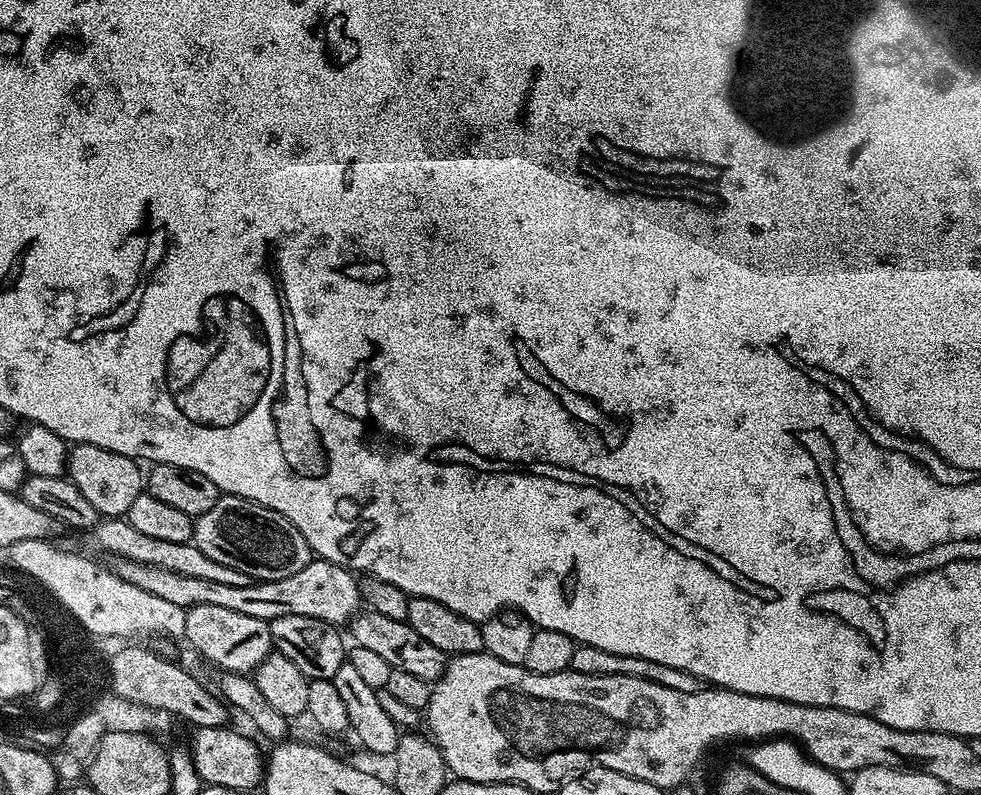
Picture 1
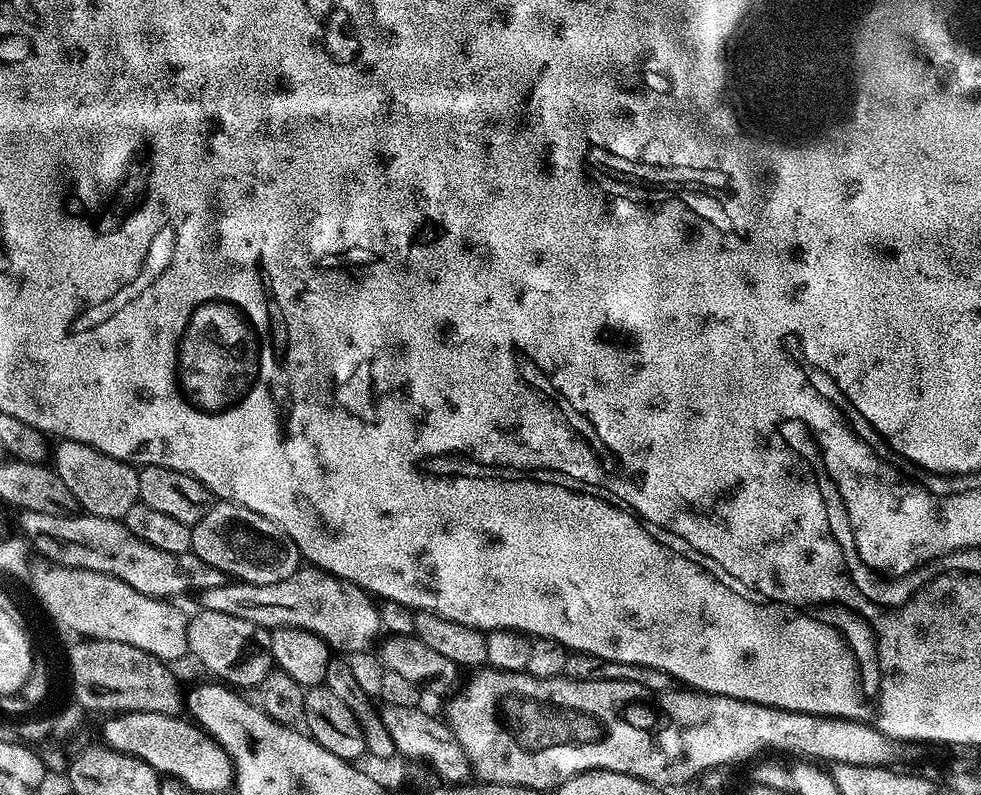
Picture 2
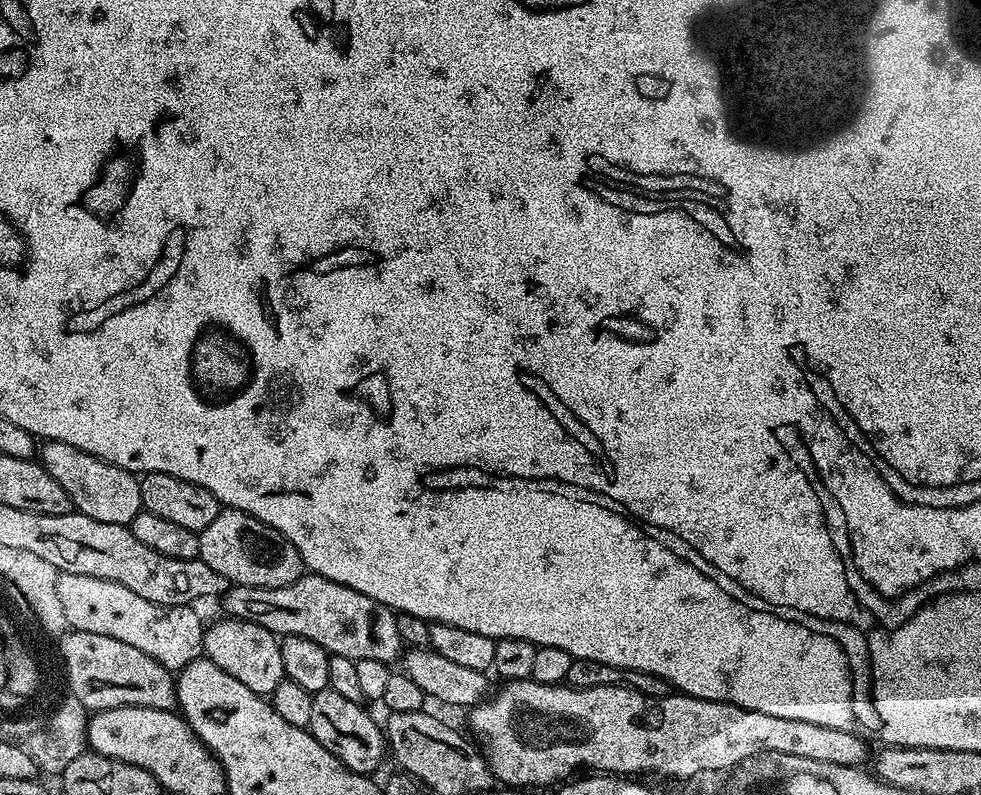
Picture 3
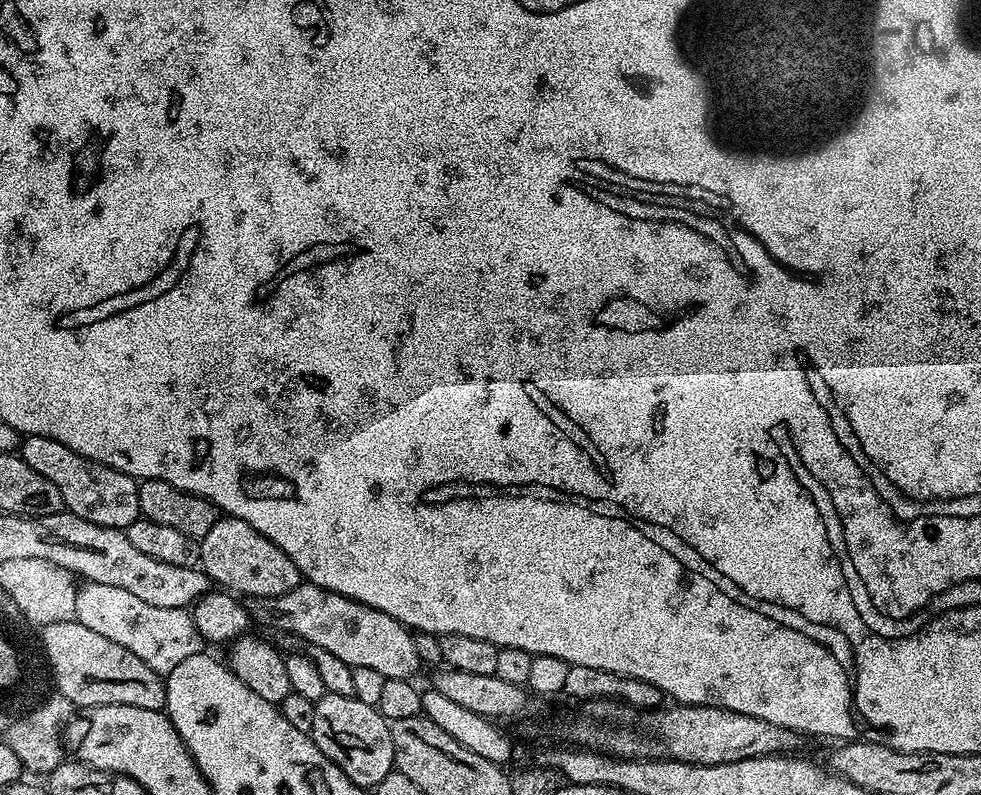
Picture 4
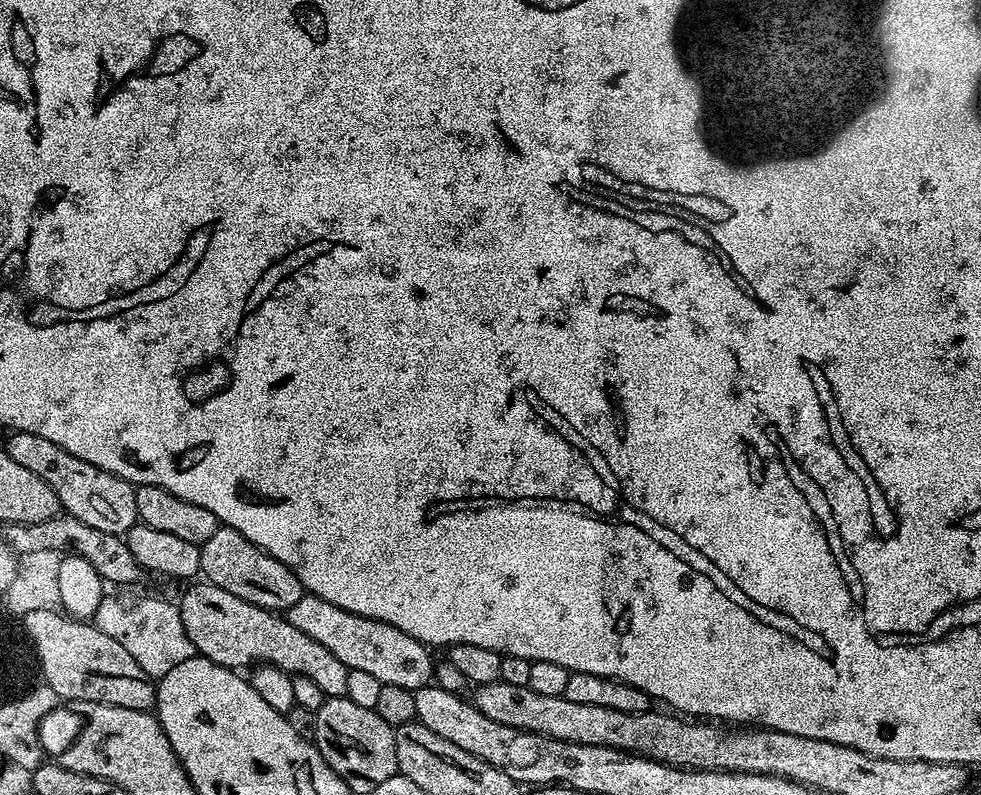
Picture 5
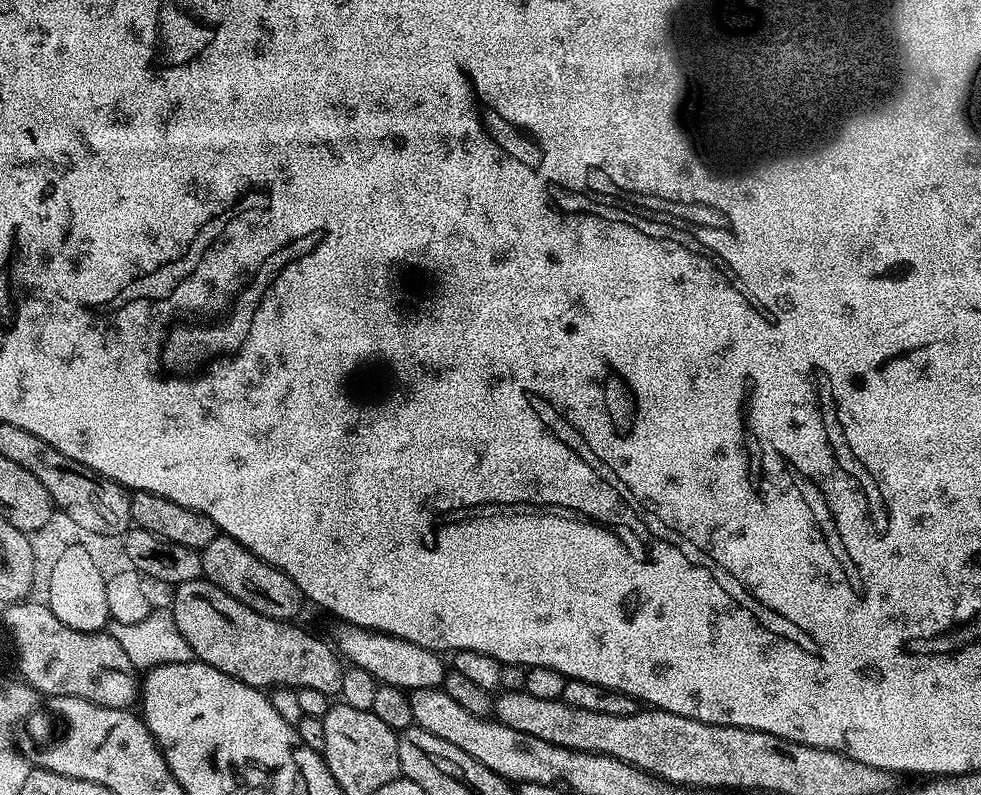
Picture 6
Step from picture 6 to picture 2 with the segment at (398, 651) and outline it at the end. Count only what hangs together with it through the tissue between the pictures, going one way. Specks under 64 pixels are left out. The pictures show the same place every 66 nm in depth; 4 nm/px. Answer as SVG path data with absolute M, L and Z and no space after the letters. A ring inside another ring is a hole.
M302 566L290 578L282 582L270 582L269 584L246 584L243 582L229 582L222 586L205 588L199 593L199 607L206 611L217 611L230 614L231 617L245 619L246 622L256 624L256 627L273 628L301 628L318 634L328 647L333 650L341 648L344 654L349 652L367 652L373 647L377 639L376 634L382 630L380 623L380 609L377 601L363 588L354 582L338 578L329 572L323 572L315 566Z

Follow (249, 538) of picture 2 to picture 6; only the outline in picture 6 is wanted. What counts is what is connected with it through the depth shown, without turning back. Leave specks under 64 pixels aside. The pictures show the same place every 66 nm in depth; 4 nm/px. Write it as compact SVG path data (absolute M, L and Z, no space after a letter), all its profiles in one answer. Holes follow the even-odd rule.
M218 534L214 542L210 542L210 546L206 546L200 552L200 557L204 571L203 579L226 590L230 598L238 598L238 602L250 606L250 610L266 618L289 622L297 619L302 597L298 586L281 568L268 564L262 558L255 556L249 548L243 548L234 538L223 534Z

